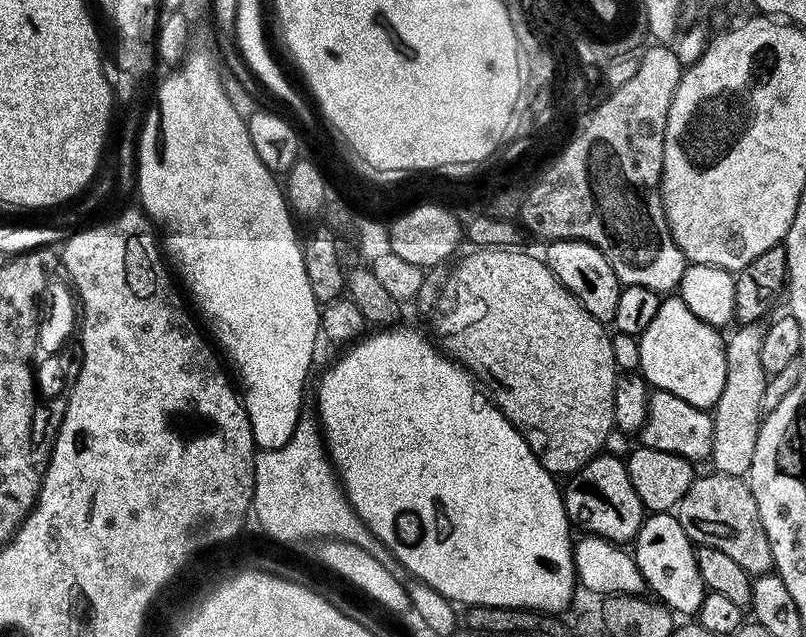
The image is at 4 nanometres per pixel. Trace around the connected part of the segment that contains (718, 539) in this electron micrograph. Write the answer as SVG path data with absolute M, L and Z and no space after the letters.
M701 475L693 480L690 490L675 508L674 514L682 530L686 530L693 544L722 551L753 577L771 573L774 568L772 551L758 514L758 502L754 502L754 494L743 479L711 475Z

